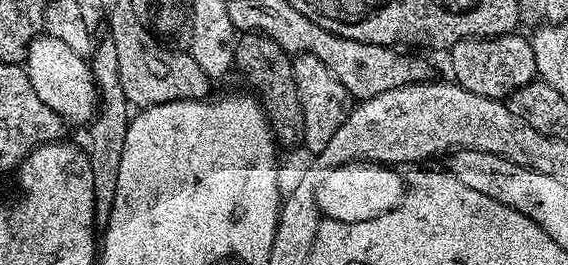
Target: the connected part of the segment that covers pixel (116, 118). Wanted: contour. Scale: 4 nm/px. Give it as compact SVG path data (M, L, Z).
M111 37L93 46L90 56L92 76L98 92L98 106L91 123L87 124L88 143L86 150L90 169L94 173L94 205L97 228L107 227L110 213L114 209L114 197L118 189L118 165L122 165L122 148L126 145L126 129L130 122L130 104L126 93L122 93L122 81L118 77L118 52L114 50Z

